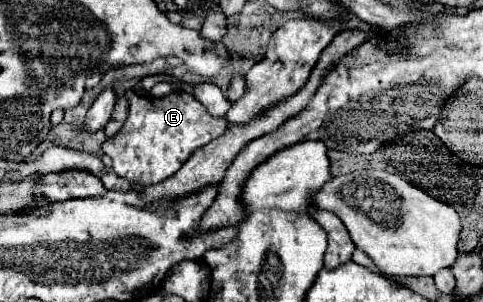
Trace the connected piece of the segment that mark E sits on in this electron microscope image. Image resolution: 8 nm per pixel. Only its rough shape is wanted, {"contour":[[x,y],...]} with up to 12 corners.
{"contour":[[127,90],[102,143],[118,177],[154,185],[226,131],[184,91]]}

